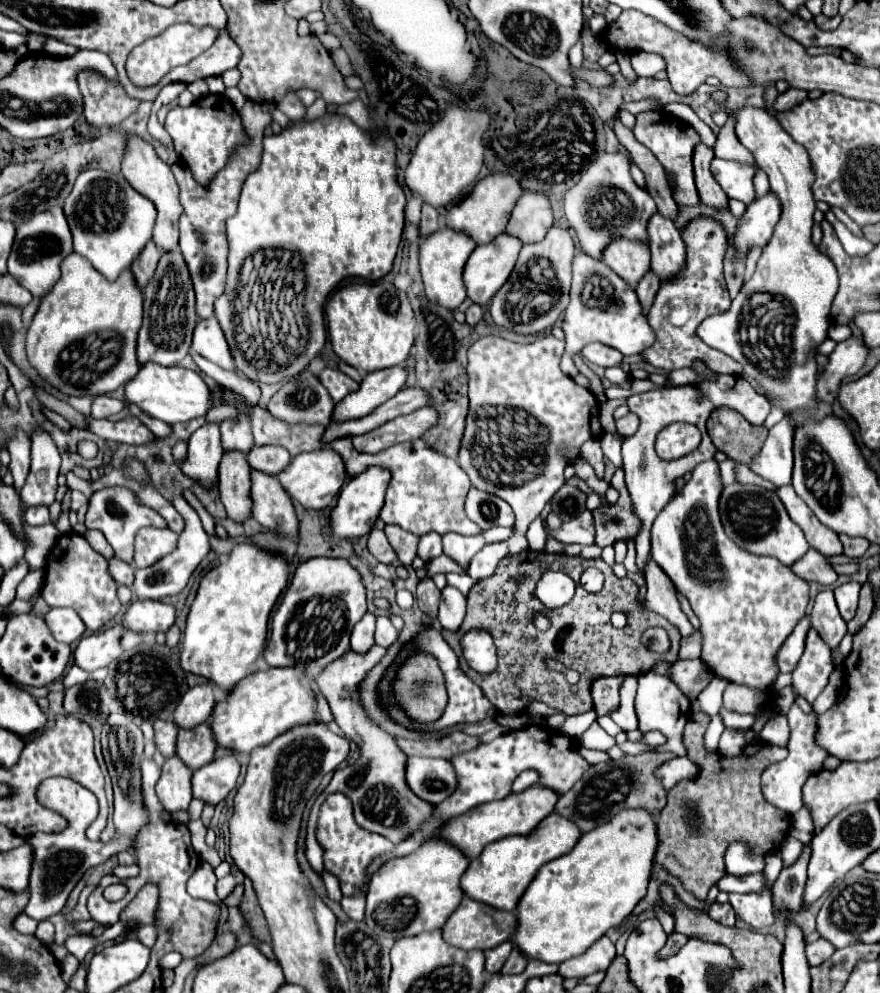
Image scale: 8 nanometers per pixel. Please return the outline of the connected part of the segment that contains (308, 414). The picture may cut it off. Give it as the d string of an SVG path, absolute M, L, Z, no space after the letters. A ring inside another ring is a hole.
M304 369L294 379L284 381L268 403L268 411L274 417L304 425L328 425L332 407L332 397L310 369Z

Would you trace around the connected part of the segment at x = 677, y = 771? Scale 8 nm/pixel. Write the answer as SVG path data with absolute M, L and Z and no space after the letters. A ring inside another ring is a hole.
M672 757L668 759L668 763L662 763L654 775L662 783L662 787L670 791L680 779L690 779L692 775L696 775L696 765L688 757Z

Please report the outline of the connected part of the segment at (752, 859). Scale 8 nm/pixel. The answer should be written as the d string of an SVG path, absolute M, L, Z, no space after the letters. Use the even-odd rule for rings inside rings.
M732 843L726 851L726 871L730 875L750 875L764 869L764 857L752 853L744 843Z

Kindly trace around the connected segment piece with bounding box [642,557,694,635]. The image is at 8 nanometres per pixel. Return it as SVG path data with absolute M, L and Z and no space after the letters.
M648 557L644 563L644 575L648 583L648 593L642 601L642 607L648 611L654 611L662 617L666 617L672 625L680 629L682 635L690 635L694 627L686 619L686 615L680 611L680 603L676 599L676 589L670 581L670 577L662 571L662 567Z

